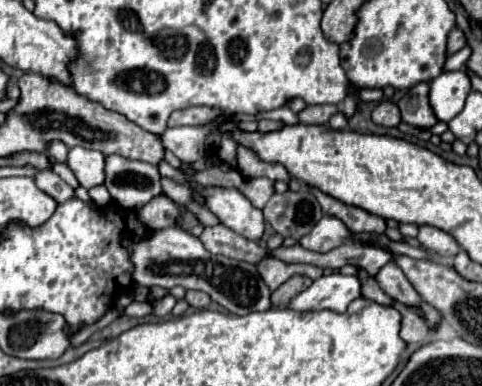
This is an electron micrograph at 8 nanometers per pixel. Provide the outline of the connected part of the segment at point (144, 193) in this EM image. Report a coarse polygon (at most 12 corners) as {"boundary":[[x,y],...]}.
{"boundary":[[107,157],[105,187],[123,209],[165,195],[155,165]]}

